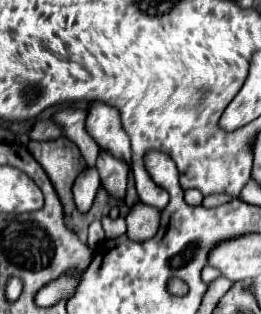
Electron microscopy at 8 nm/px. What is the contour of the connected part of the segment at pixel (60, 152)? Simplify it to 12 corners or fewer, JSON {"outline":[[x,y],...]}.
{"outline":[[68,138],[30,142],[50,176],[66,218],[74,212],[72,184],[84,168]]}

